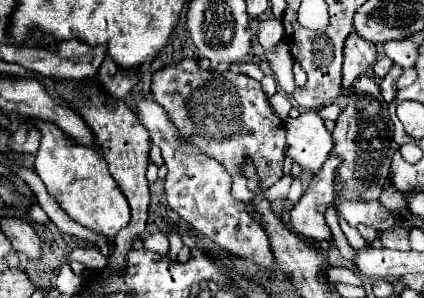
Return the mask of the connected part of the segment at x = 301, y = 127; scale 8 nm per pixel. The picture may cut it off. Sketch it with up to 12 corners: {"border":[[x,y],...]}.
{"border":[[315,111],[287,119],[287,155],[319,175],[333,137]]}

